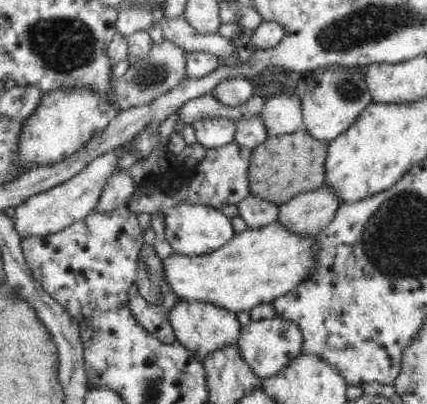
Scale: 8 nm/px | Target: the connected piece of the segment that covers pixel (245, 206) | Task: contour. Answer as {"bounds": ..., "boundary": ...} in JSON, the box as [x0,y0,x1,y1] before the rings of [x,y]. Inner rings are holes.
{"bounds":[238,195,279,229],"boundary":[[[248,195],[238,203],[240,217],[249,229],[260,229],[277,221],[279,205],[274,205],[257,195]]]}

